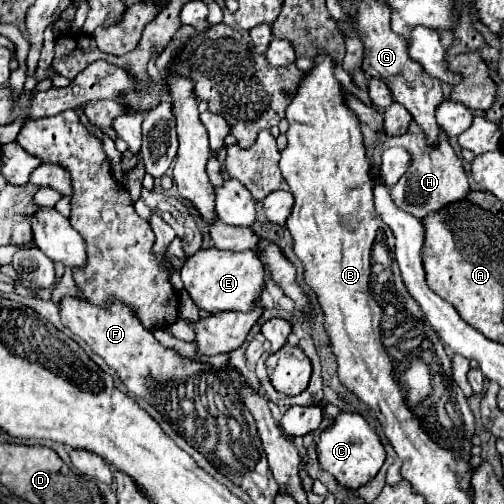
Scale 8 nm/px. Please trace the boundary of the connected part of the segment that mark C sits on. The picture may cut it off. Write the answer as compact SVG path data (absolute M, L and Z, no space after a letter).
M340 412L334 418L334 424L320 434L316 452L320 468L330 472L336 478L336 482L348 490L358 490L360 486L368 484L378 474L386 458L378 436L372 432L368 422L354 412Z

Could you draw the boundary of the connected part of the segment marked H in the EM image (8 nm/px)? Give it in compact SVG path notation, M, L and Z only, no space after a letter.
M412 120L410 130L404 136L388 137L384 136L380 139L384 148L402 147L408 148L408 152L412 154L412 168L408 168L408 172L400 178L400 182L396 186L390 188L392 198L396 200L396 206L410 212L412 216L424 220L428 214L444 210L448 204L452 202L460 202L468 196L470 186L462 168L460 158L454 154L452 146L448 144L448 136L442 132L444 140L440 142L440 148L428 148L424 144L424 132L420 132L420 128L416 128L416 122Z

